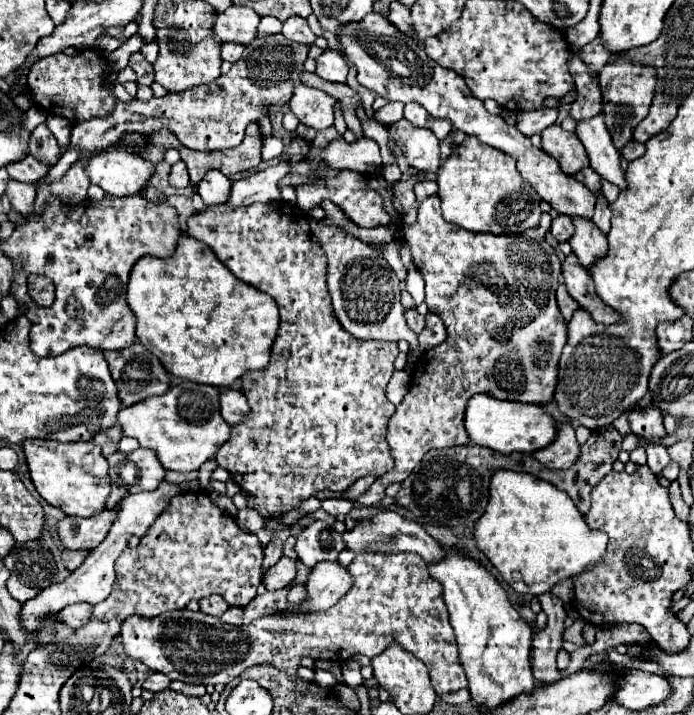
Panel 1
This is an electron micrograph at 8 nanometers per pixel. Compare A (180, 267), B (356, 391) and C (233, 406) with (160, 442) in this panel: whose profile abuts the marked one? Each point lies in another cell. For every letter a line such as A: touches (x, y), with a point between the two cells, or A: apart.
A: touches (200, 382)
B: touches (224, 442)
C: touches (221, 413)

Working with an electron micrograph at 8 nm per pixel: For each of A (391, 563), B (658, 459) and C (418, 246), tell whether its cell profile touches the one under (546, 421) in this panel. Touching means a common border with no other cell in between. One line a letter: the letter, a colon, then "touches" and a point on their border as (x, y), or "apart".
A: apart
B: apart
C: touches (491, 396)

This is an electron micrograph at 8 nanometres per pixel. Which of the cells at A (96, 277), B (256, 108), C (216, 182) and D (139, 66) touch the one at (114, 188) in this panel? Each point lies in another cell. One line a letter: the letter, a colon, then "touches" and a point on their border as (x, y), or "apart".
A: touches (122, 195)
B: touches (104, 148)
C: apart
D: apart

